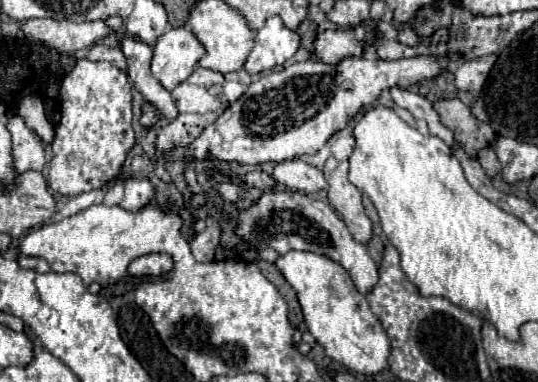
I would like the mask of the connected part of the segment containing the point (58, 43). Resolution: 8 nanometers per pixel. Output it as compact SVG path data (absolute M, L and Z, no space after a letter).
M27 19L19 29L25 33L25 37L41 41L59 53L75 53L83 47L91 47L97 39L103 39L111 33L105 21L73 23L55 19Z

